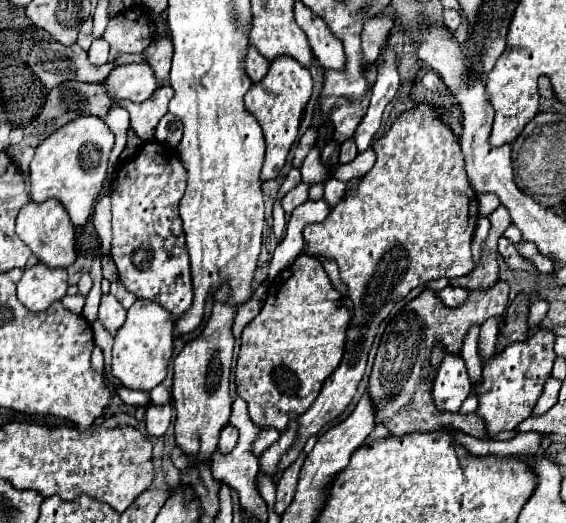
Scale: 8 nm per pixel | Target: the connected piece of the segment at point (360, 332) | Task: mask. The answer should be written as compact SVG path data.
M419 105L413 111L403 113L391 129L383 135L377 137L371 145L371 149L377 155L377 161L373 169L359 179L359 185L353 193L345 195L327 215L323 223L313 223L303 229L303 253L311 257L327 257L335 259L339 265L341 281L349 289L349 299L355 303L355 313L351 319L351 327L347 333L347 345L345 345L345 355L341 365L333 371L333 375L325 381L319 397L315 403L299 417L299 429L297 429L297 439L291 445L291 449L279 459L277 463L277 473L275 473L275 483L281 477L283 469L287 465L295 463L299 453L303 451L303 445L311 435L317 435L329 421L337 419L345 407L351 403L357 385L363 377L365 363L367 363L367 353L371 349L373 337L377 333L379 323L387 317L391 311L395 299L393 295L409 293L411 289L425 285L431 279L439 277L463 277L469 275L471 269L475 267L471 259L471 239L475 233L475 225L479 219L479 203L477 195L467 179L465 173L465 161L461 147L451 133L451 129L433 117L431 105Z

